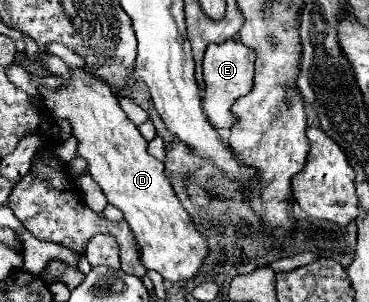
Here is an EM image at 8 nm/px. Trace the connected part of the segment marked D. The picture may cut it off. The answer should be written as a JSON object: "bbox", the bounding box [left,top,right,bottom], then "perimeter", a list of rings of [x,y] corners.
{"bbox":[41,69,209,283],"perimeter":[[[71,69],[71,73],[71,81],[63,81],[63,87],[53,93],[41,87],[49,111],[55,117],[71,121],[73,135],[79,139],[77,155],[87,159],[89,175],[103,189],[107,201],[125,215],[125,221],[141,245],[143,265],[155,269],[171,283],[195,279],[209,255],[207,237],[199,233],[177,199],[171,181],[163,173],[165,165],[147,153],[147,141],[127,119],[125,111],[119,107],[117,95],[107,83],[89,77],[85,69]]]}

